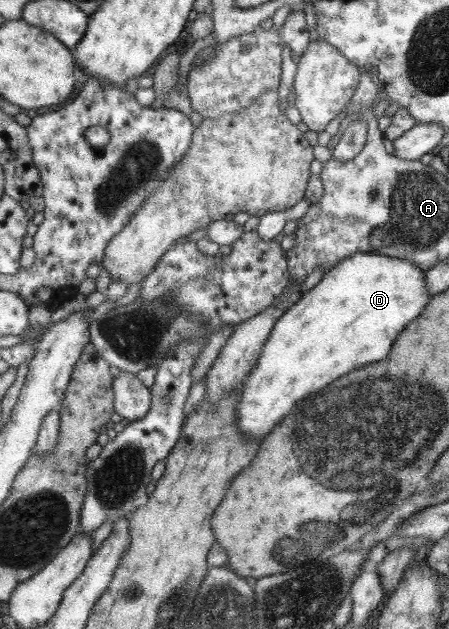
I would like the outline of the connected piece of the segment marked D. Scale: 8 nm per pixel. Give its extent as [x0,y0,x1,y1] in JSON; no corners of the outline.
[236,252,431,438]

